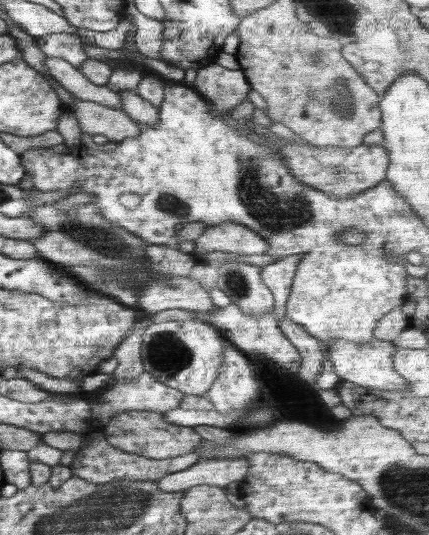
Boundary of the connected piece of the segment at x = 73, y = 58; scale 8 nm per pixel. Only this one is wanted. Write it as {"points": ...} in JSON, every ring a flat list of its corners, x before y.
{"points":[[53,32,42,37,37,37,37,46,44,56,59,57,65,59,76,69,83,61,89,59,85,54,84,46,88,43,85,38,69,32]]}

